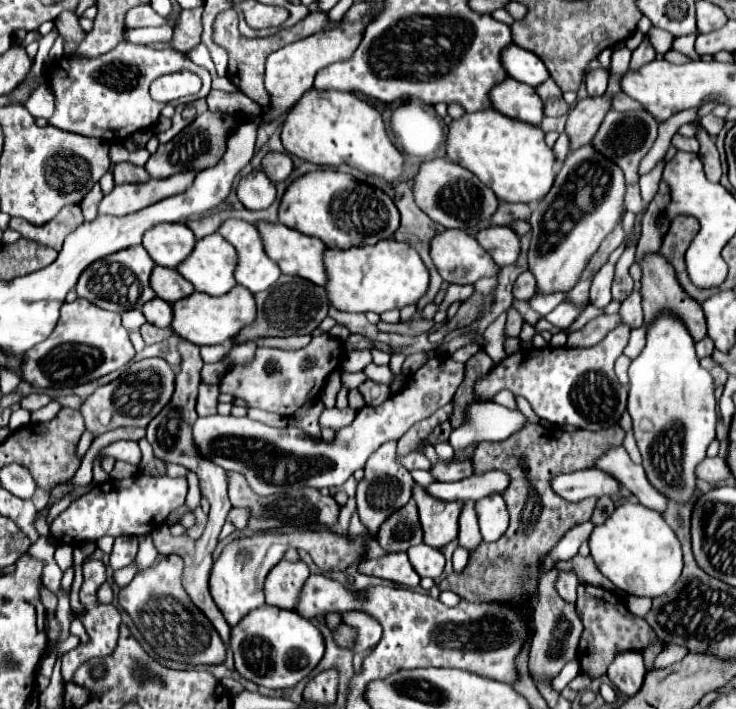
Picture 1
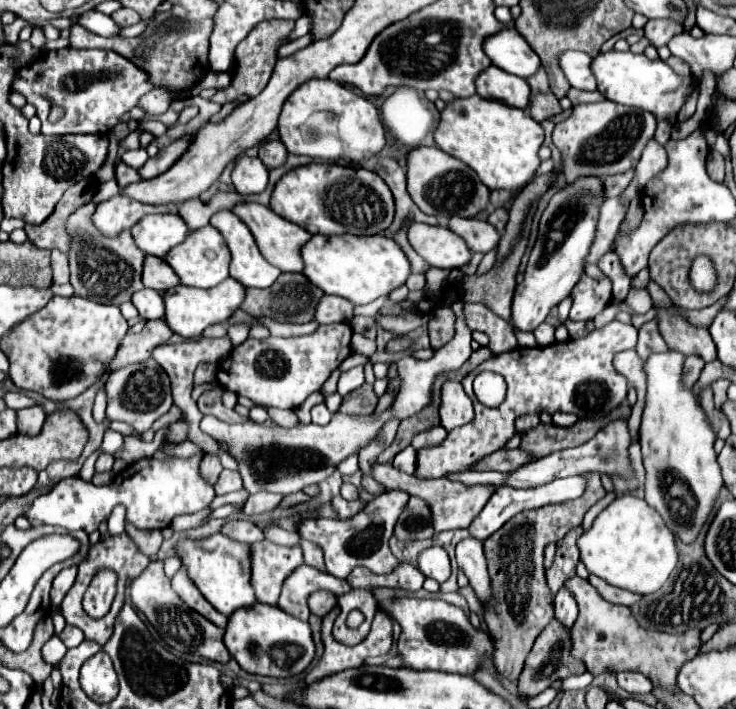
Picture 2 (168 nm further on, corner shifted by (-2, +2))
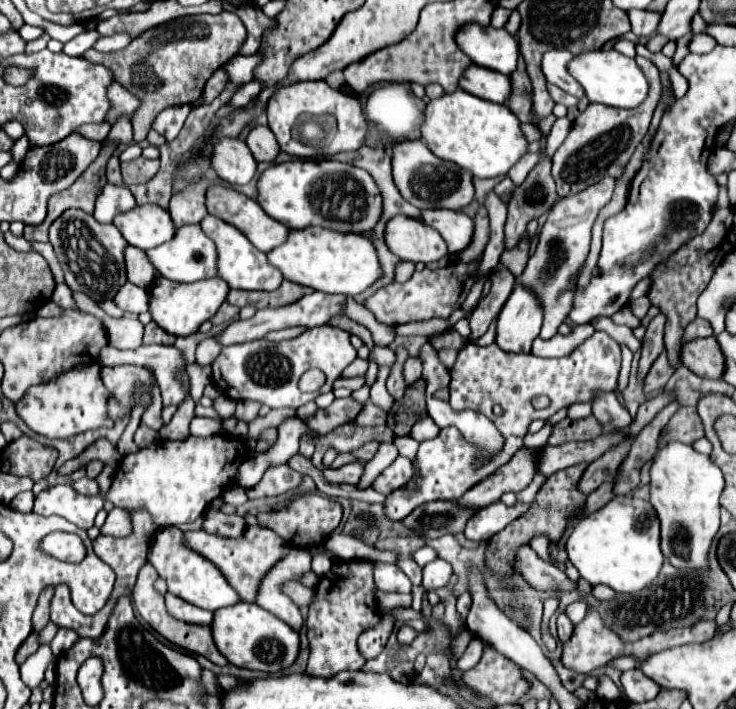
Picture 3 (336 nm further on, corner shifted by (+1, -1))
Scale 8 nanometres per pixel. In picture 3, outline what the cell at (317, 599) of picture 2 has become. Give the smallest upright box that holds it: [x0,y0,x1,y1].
[284,583,314,607]

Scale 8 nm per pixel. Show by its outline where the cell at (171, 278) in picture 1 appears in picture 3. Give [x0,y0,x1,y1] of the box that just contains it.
[126,247,160,289]

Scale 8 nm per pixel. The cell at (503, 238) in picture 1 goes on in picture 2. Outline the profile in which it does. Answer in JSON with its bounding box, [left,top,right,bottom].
[447,218,499,252]

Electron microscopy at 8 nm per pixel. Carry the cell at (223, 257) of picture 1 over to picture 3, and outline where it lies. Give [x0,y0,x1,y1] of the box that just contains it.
[146,225,218,283]

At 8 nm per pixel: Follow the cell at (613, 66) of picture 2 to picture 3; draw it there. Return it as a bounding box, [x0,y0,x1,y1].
[568,49,648,109]

